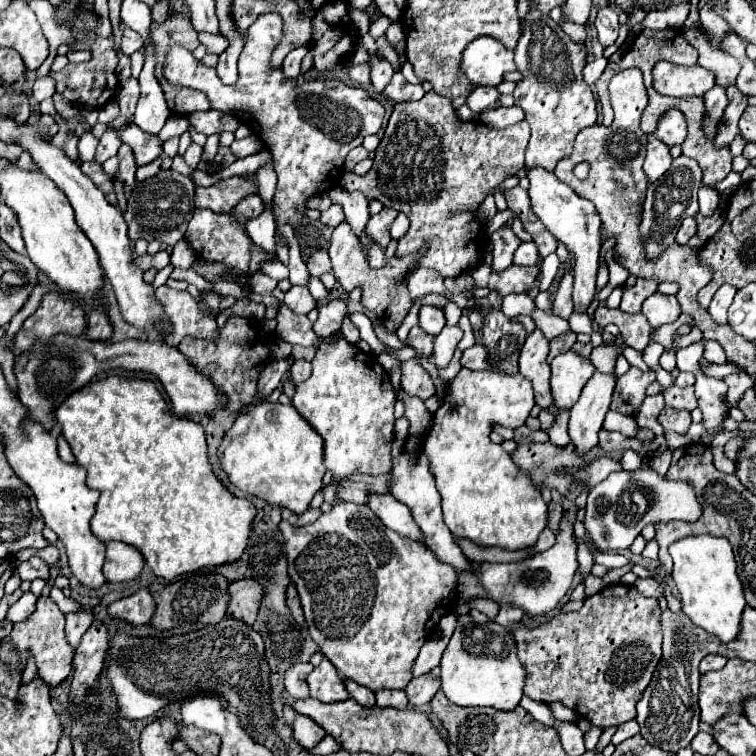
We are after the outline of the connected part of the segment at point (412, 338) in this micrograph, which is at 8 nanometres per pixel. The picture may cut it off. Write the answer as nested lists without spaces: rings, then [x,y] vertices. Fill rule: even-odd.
[[[413,327],[407,337],[407,345],[413,347],[421,355],[431,355],[433,351],[433,337],[427,335],[421,327]]]

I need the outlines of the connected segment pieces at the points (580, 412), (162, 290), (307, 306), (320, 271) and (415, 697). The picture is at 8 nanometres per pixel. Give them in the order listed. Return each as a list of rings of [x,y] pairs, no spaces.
[[[595,369],[591,381],[583,387],[579,401],[571,407],[569,437],[573,445],[579,449],[579,455],[597,445],[597,433],[603,425],[605,413],[609,411],[615,383],[617,383],[615,371],[603,373]]]
[[[161,285],[155,291],[157,299],[165,307],[165,315],[173,323],[173,333],[167,337],[167,343],[177,347],[183,337],[197,337],[205,341],[217,341],[217,323],[215,313],[205,317],[195,299],[187,291],[177,291],[167,285]]]
[[[293,286],[284,294],[285,305],[297,314],[308,314],[315,307],[315,299],[309,293],[306,286]]]
[[[317,251],[317,253],[313,253],[313,255],[309,257],[309,261],[307,261],[307,267],[309,267],[309,273],[311,273],[313,277],[321,277],[321,275],[325,275],[325,273],[329,273],[329,271],[333,269],[327,251]]]
[[[421,675],[421,677],[413,677],[409,681],[405,693],[413,707],[421,707],[433,699],[433,695],[439,691],[439,687],[441,687],[441,683],[437,679],[431,679],[429,675]]]

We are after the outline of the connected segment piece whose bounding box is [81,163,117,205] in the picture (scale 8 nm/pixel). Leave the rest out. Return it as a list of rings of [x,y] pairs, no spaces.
[[[81,163],[81,171],[105,193],[105,197],[107,197],[107,201],[111,205],[117,205],[117,197],[115,197],[115,191],[113,191],[113,181],[103,173],[101,165],[97,165],[97,163]]]

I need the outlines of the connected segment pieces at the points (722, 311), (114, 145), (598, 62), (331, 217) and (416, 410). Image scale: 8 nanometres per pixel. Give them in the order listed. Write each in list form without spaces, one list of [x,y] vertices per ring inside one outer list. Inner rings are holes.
[[[721,285],[719,291],[715,293],[711,305],[709,305],[709,315],[713,317],[713,321],[717,321],[719,325],[725,325],[727,323],[727,309],[735,297],[737,289],[733,289],[731,285]]]
[[[107,129],[99,141],[97,153],[95,153],[95,161],[103,163],[109,157],[117,155],[117,149],[121,147],[121,137],[117,137],[117,129]]]
[[[601,57],[601,59],[593,59],[593,61],[589,61],[589,63],[585,65],[582,75],[585,77],[585,83],[587,83],[589,87],[595,85],[595,81],[597,81],[597,79],[601,77],[601,73],[605,71],[607,63],[609,63],[609,61],[607,61],[605,57]]]
[[[331,205],[327,211],[321,213],[321,223],[329,225],[329,227],[337,227],[341,225],[341,221],[345,221],[345,213],[341,205]]]
[[[400,393],[399,399],[405,405],[405,419],[409,421],[409,435],[423,435],[432,425],[433,415],[428,412],[421,399]]]

